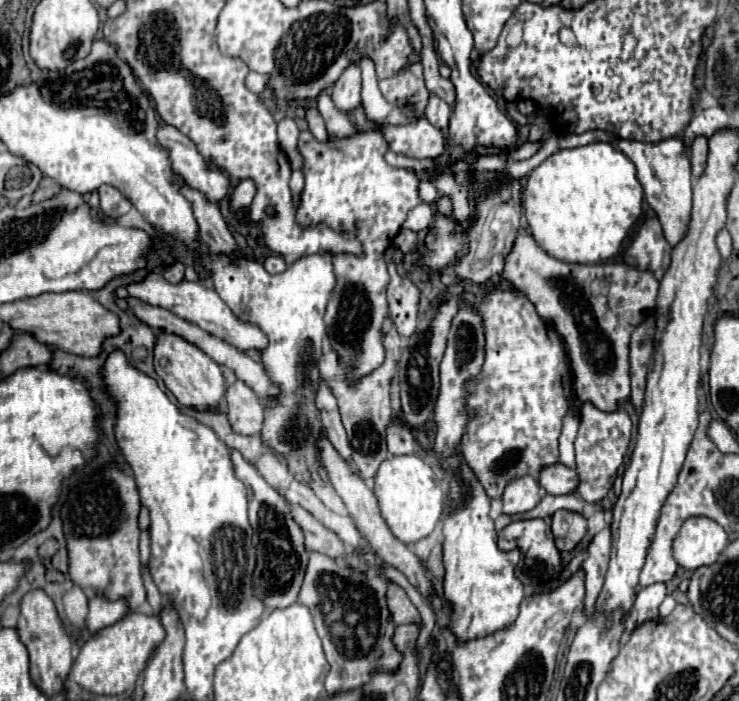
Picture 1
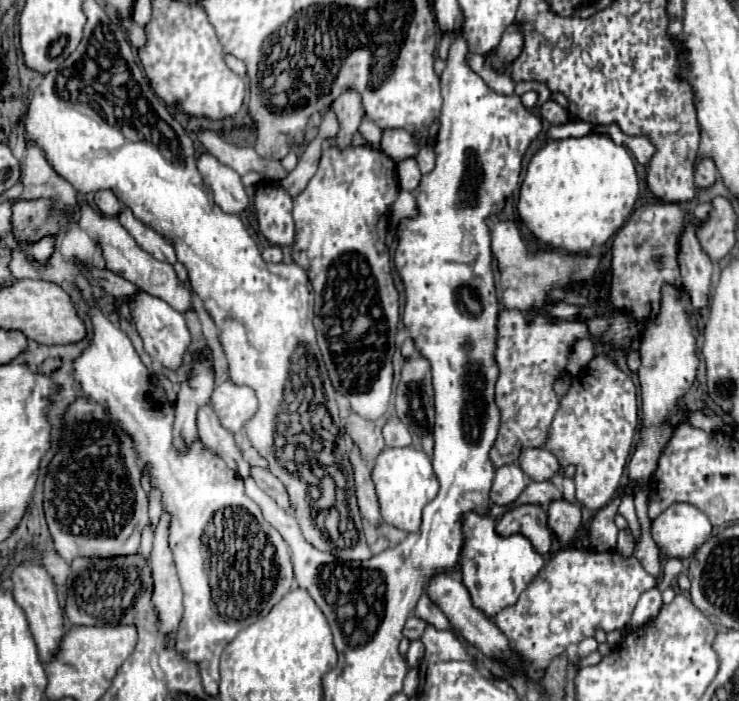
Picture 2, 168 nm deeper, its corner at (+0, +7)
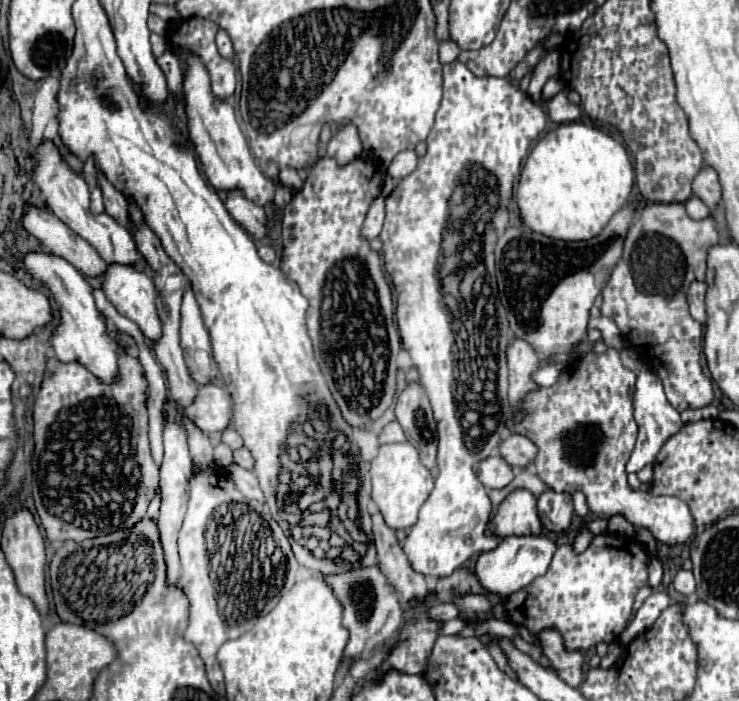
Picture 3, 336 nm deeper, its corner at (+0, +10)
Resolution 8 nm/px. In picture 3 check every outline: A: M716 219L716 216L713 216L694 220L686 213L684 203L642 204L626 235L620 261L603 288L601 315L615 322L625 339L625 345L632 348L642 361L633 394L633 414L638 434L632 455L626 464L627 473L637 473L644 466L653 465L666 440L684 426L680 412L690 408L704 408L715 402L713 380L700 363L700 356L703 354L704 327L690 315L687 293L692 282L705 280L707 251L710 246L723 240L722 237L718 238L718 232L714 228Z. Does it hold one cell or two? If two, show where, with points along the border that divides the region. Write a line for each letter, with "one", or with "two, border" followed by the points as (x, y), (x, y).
A: two, border (642, 364), (649, 365), (657, 375), (667, 401), (678, 413)

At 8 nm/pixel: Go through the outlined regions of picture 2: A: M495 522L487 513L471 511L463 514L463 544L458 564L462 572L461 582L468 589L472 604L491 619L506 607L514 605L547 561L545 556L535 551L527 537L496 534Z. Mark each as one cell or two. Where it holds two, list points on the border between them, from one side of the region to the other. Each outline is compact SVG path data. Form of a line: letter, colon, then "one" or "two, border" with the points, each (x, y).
A: one

